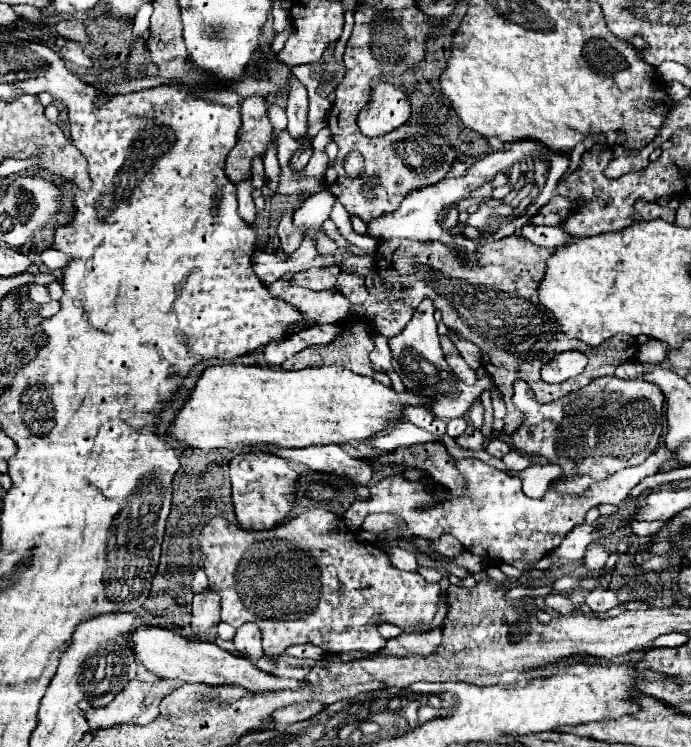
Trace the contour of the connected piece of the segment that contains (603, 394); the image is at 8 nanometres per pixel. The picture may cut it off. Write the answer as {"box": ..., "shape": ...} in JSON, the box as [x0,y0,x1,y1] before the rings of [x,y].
{"box":[512,378,664,494],"shape":[[[596,378],[582,390],[550,404],[538,404],[530,386],[518,380],[512,402],[526,414],[524,426],[512,434],[514,446],[528,456],[542,456],[562,466],[568,478],[558,480],[556,490],[564,494],[580,494],[590,484],[606,480],[626,466],[644,462],[660,444],[664,394],[656,384],[642,378]]]}

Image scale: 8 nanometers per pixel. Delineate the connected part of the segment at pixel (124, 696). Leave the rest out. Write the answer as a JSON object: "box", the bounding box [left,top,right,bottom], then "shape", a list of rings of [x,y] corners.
{"box":[88,680,182,728],"shape":[[[132,680],[116,694],[116,698],[88,714],[90,728],[110,728],[114,724],[140,724],[146,726],[158,716],[158,706],[168,692],[182,682],[178,680],[156,680],[152,684]]]}

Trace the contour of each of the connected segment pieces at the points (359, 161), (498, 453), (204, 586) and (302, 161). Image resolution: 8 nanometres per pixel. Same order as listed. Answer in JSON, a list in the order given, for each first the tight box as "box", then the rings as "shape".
[{"box":[344,151,364,176],"shape":[[[353,151],[346,156],[346,160],[344,160],[344,168],[346,168],[346,172],[350,174],[350,176],[356,176],[358,172],[362,172],[362,168],[364,168],[364,158],[358,151]]]},{"box":[486,440,510,458],"shape":[[[492,440],[487,445],[486,452],[490,452],[496,458],[502,458],[506,452],[510,452],[510,447],[504,441]]]},{"box":[191,568,209,594],"shape":[[[202,568],[192,572],[193,581],[191,583],[192,592],[194,594],[201,593],[209,588],[208,578]]]},{"box":[290,146,313,170],"shape":[[[302,146],[291,158],[290,166],[294,170],[303,170],[313,154],[312,147]]]}]

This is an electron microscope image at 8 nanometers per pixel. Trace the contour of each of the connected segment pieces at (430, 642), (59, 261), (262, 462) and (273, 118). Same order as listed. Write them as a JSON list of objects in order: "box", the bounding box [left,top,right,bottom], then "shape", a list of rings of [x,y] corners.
[{"box":[380,628,440,656],"shape":[[[440,628],[430,634],[410,634],[404,632],[398,638],[386,642],[386,648],[380,650],[382,656],[388,654],[430,654],[440,644]]]},{"box":[41,248,69,271],"shape":[[[49,248],[41,253],[43,264],[51,271],[63,268],[69,262],[69,256],[59,250]]]},{"box":[230,452,296,530],"shape":[[[250,452],[248,456],[236,456],[230,464],[230,480],[236,518],[246,530],[272,530],[292,510],[292,504],[296,500],[296,472],[284,458],[268,452]]]},{"box":[268,104,286,136],"shape":[[[268,104],[268,118],[274,126],[274,136],[278,136],[286,128],[286,112],[274,104]]]}]

